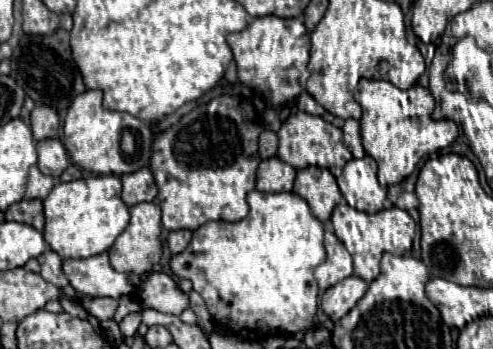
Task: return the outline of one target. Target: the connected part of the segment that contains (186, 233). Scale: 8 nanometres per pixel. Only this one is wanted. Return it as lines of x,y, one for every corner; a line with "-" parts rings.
181,229
181,231
171,231
169,233
169,237
167,237
167,245
169,245
169,251
173,253
173,255
177,255
177,253
181,253
181,251
185,251
185,247
189,245
189,241
191,241
191,231
189,229

